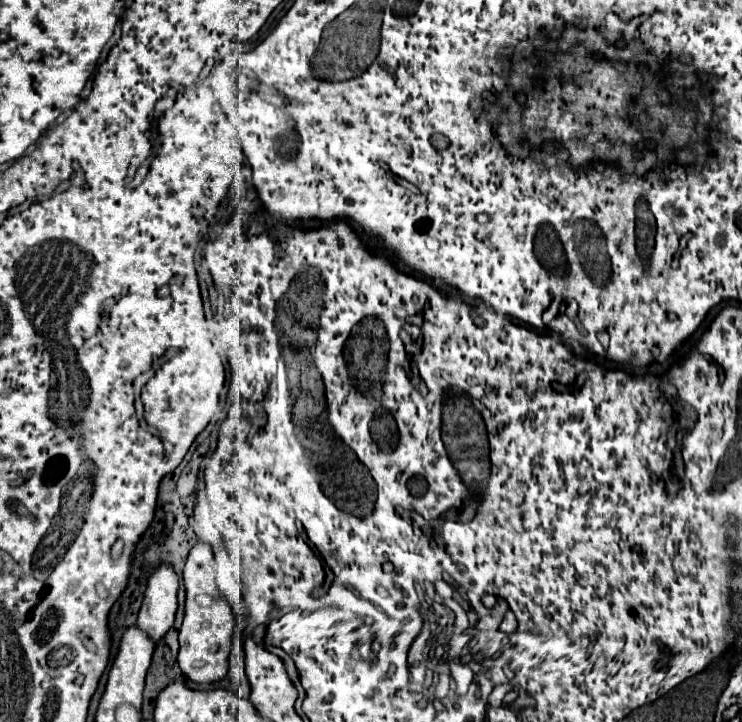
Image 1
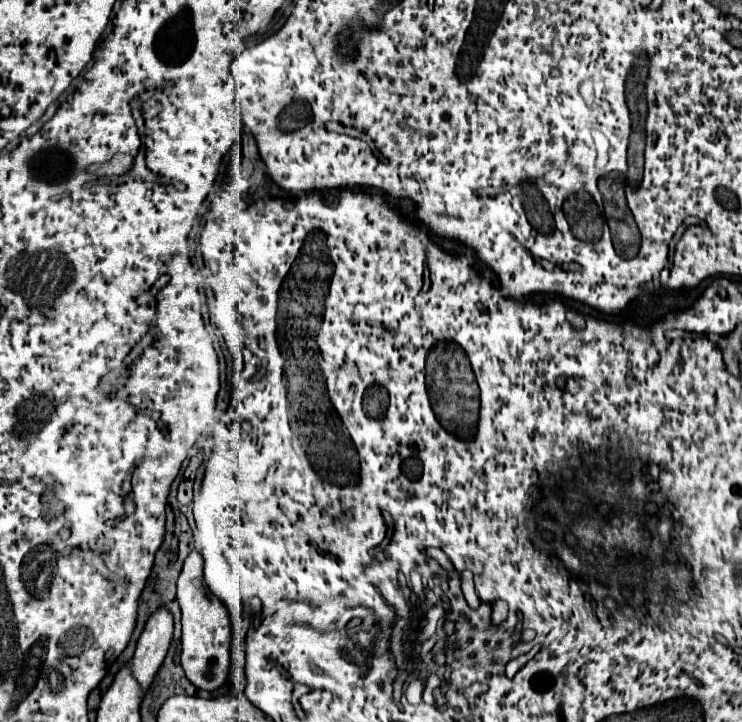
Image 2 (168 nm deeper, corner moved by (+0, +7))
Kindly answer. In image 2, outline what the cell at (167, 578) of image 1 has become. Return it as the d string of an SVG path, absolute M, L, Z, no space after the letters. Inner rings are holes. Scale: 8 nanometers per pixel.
M159 609L147 621L131 661L131 673L141 685L143 695L149 691L159 667L163 665L171 639L173 639L173 617L169 615L167 609Z

